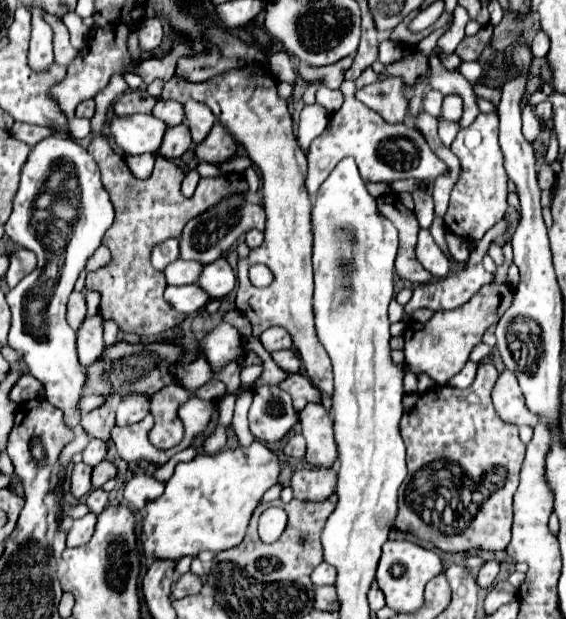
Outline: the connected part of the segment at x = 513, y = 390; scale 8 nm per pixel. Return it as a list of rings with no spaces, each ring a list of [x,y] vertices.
[[[504,371],[498,377],[494,391],[492,391],[492,403],[494,403],[496,413],[502,417],[502,421],[510,425],[534,427],[538,423],[538,417],[528,413],[516,375],[510,371]]]

